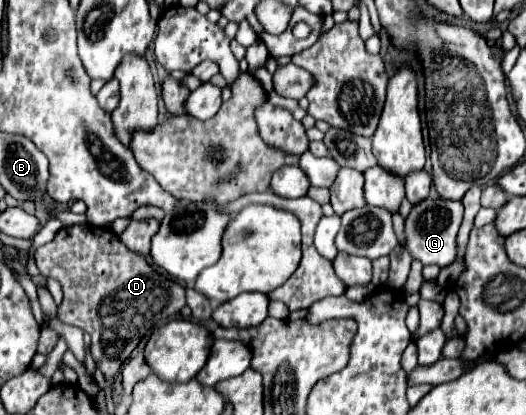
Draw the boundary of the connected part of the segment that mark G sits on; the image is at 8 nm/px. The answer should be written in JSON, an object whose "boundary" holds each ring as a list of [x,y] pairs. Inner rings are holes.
{"boundary":[[[428,197],[426,201],[414,205],[406,219],[406,239],[408,239],[406,251],[414,259],[420,259],[424,265],[438,265],[438,267],[450,265],[458,255],[456,237],[462,223],[462,215],[464,215],[462,201],[444,201]]]}

